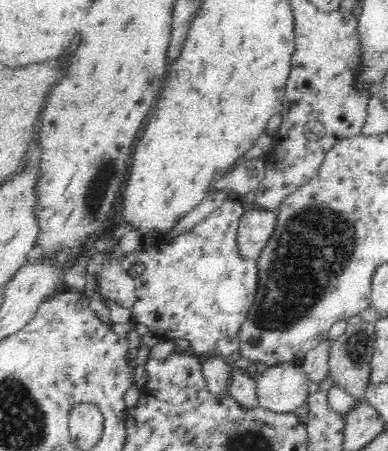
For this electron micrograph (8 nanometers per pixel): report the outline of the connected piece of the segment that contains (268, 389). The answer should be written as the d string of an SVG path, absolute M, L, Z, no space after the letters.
M293 364L268 367L256 379L258 405L278 414L294 413L308 398L310 382L306 373Z

